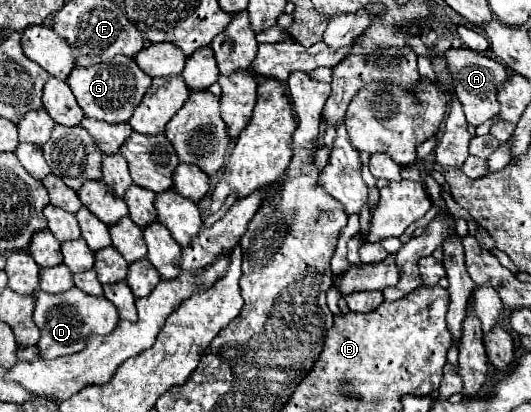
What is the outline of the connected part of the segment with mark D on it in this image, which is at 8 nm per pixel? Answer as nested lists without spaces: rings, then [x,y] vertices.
[[[71,287],[69,291],[59,295],[35,291],[35,299],[37,301],[35,301],[33,319],[41,329],[41,339],[37,345],[41,349],[41,357],[45,359],[79,353],[85,347],[85,339],[89,335],[107,335],[119,323],[117,309],[115,305],[111,305],[111,301],[107,301],[105,297],[91,297],[77,287]]]

